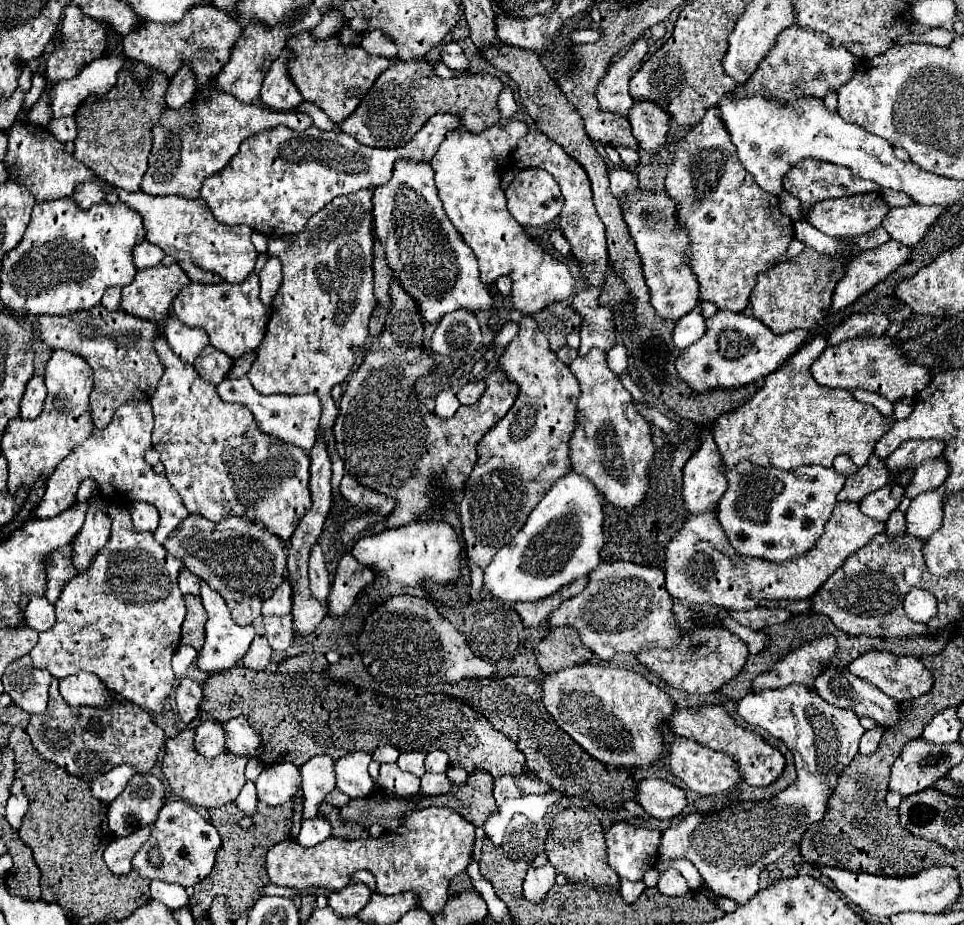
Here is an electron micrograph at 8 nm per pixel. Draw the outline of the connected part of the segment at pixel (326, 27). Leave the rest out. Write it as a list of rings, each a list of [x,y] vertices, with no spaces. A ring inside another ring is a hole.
[[[329,11],[329,13],[323,17],[321,25],[317,25],[311,35],[313,35],[315,39],[329,39],[329,37],[337,35],[337,33],[341,31],[341,27],[343,27],[343,17],[339,17],[339,13],[335,13],[335,11]]]

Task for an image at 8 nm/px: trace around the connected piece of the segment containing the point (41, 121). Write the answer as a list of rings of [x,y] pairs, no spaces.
[[[42,94],[33,105],[31,113],[29,113],[29,123],[39,125],[39,127],[47,127],[49,121],[51,121],[51,115],[49,115],[49,97]]]

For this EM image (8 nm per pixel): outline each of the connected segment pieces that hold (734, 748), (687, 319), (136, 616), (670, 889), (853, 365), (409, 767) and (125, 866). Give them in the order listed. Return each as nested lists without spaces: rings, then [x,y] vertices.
[[[677,705],[675,711],[673,711],[673,715],[669,717],[669,727],[673,729],[673,733],[677,733],[681,737],[693,739],[693,741],[697,741],[697,743],[701,743],[705,747],[711,747],[715,751],[721,751],[721,753],[729,755],[737,763],[737,767],[741,771],[743,783],[747,783],[751,787],[771,785],[783,773],[785,757],[781,755],[781,751],[775,749],[775,747],[771,747],[771,745],[767,745],[765,739],[759,733],[755,733],[753,729],[737,725],[725,713],[725,709],[719,707],[719,705],[699,707],[697,711],[691,711],[691,709],[685,709],[685,707]]]
[[[693,309],[689,315],[681,317],[673,329],[673,345],[683,351],[691,343],[695,343],[705,331],[705,319],[701,317],[701,309]]]
[[[111,505],[109,517],[113,521],[109,543],[99,551],[99,555],[95,555],[93,567],[89,567],[85,575],[75,575],[63,587],[61,597],[55,603],[57,621],[49,631],[39,633],[39,643],[31,651],[31,659],[37,669],[45,669],[57,679],[79,671],[95,673],[123,699],[145,707],[149,713],[161,713],[165,699],[173,691],[175,675],[171,659],[179,647],[179,633],[185,619],[183,593],[177,585],[183,563],[181,559],[171,557],[151,533],[137,533],[127,509]]]
[[[677,869],[663,871],[659,877],[659,883],[657,883],[657,889],[663,895],[671,895],[671,897],[679,897],[679,895],[685,895],[689,891],[683,875]]]
[[[861,337],[841,343],[839,347],[827,347],[813,361],[811,375],[821,385],[849,389],[849,391],[861,387],[883,395],[891,403],[903,397],[917,395],[931,381],[931,375],[929,371],[925,371],[925,367],[905,363],[905,359],[901,359],[901,353],[897,351],[895,339],[885,339],[885,337]]]
[[[401,753],[399,759],[397,759],[397,765],[399,765],[403,771],[413,773],[415,777],[423,777],[423,775],[425,775],[423,759],[425,759],[423,753]]]
[[[151,825],[143,827],[141,831],[135,831],[129,837],[117,837],[107,845],[103,857],[107,867],[115,875],[127,875],[131,871],[131,859],[139,851],[141,843],[145,843],[145,839],[149,837],[149,831],[151,831]]]

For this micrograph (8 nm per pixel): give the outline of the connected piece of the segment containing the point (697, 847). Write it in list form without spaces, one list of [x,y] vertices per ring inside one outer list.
[[[803,685],[747,693],[737,701],[735,713],[751,727],[763,727],[791,749],[797,781],[769,801],[743,801],[717,813],[693,813],[683,817],[677,825],[663,831],[659,859],[689,859],[713,891],[745,905],[747,899],[759,891],[761,869],[775,863],[793,845],[797,845],[805,829],[823,817],[825,799],[835,787],[839,773],[857,755],[857,743],[865,729],[853,711],[829,705],[815,691]]]

